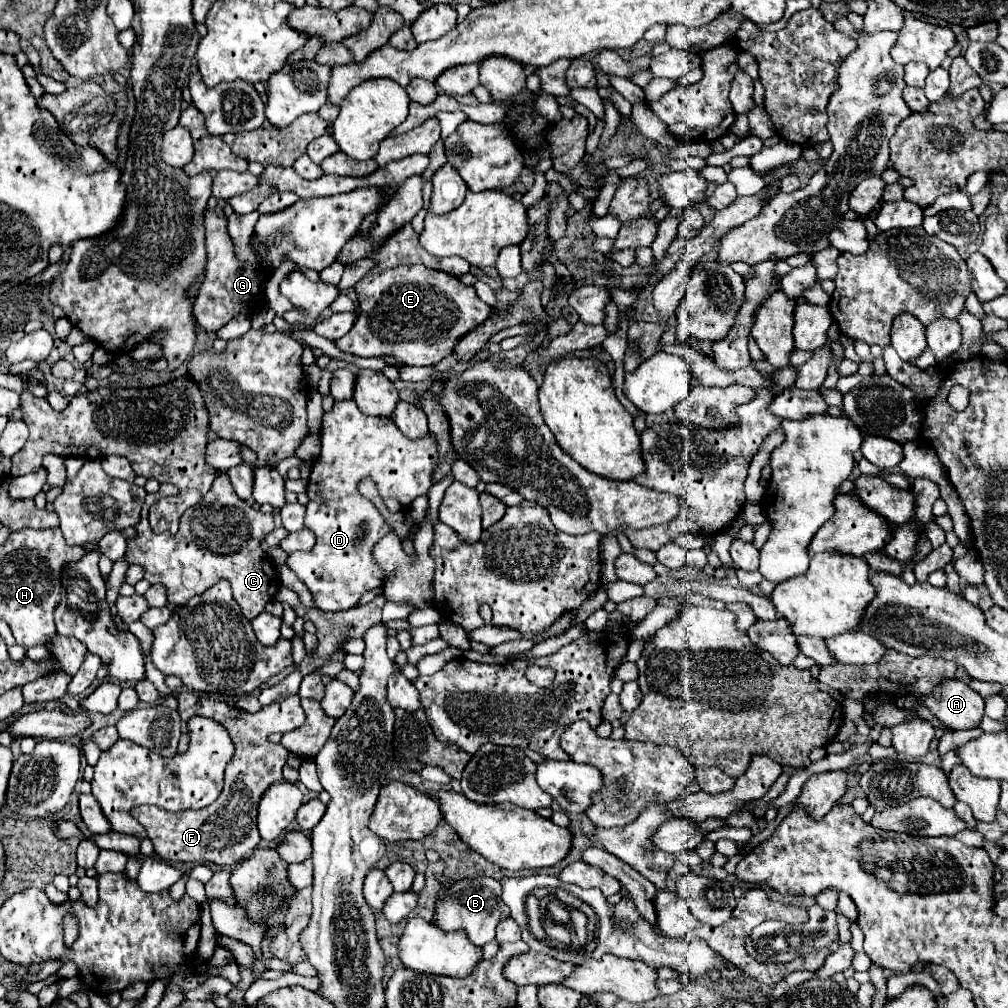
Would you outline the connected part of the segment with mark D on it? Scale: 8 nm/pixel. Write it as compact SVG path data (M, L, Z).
M354 400L334 402L332 410L324 414L320 440L322 440L322 452L320 452L318 460L314 462L314 466L312 466L310 480L308 480L308 492L306 492L308 498L310 498L310 502L306 506L306 528L314 532L316 544L306 554L290 554L288 560L286 560L286 566L290 570L294 570L294 574L308 586L308 590L314 596L314 604L316 604L318 610L338 612L338 610L346 610L346 608L356 606L358 598L364 592L376 590L384 582L384 574L372 562L370 552L372 552L372 546L384 534L390 532L390 528L386 526L386 522L384 522L382 514L378 512L378 508L358 492L360 480L364 480L368 476L374 476L378 494L382 496L388 510L390 512L406 512L410 502L416 496L426 494L428 488L432 486L430 474L436 466L438 454L436 454L436 444L434 444L430 434L426 438L410 440L398 430L398 426L392 422L392 418L366 416L358 410Z

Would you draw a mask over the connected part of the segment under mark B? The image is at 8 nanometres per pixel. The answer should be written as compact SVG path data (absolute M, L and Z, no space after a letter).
M462 878L456 882L456 886L452 888L452 896L444 896L438 904L436 910L436 924L446 930L446 932L456 932L456 930L464 930L468 940L474 946L482 946L490 940L494 940L494 930L498 926L498 922L502 918L508 918L510 910L508 906L502 902L502 888L500 882L494 878Z

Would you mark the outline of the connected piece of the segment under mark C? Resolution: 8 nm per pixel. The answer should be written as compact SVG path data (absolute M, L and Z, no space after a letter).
M216 472L216 480L202 500L188 508L180 518L180 528L174 538L160 538L146 524L148 508L164 496L174 496L178 490L174 484L160 484L160 490L146 496L142 518L134 526L136 536L126 542L126 562L144 568L144 578L150 584L162 584L168 592L168 602L184 606L190 598L204 594L218 580L232 584L234 600L242 608L242 614L252 620L264 612L266 602L274 600L280 588L280 574L270 564L268 554L262 550L262 540L274 528L272 514L254 510L248 502L238 498L230 486L226 472Z

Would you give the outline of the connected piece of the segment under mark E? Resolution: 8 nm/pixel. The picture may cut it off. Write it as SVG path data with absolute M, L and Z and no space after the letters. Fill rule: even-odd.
M398 266L386 270L386 274L366 274L360 282L356 282L354 290L360 300L360 314L352 326L352 330L338 338L334 344L348 354L354 356L396 356L402 364L408 366L432 366L452 354L456 342L472 328L482 324L492 313L492 307L477 296L472 286L464 286L458 278L438 272L426 266Z

